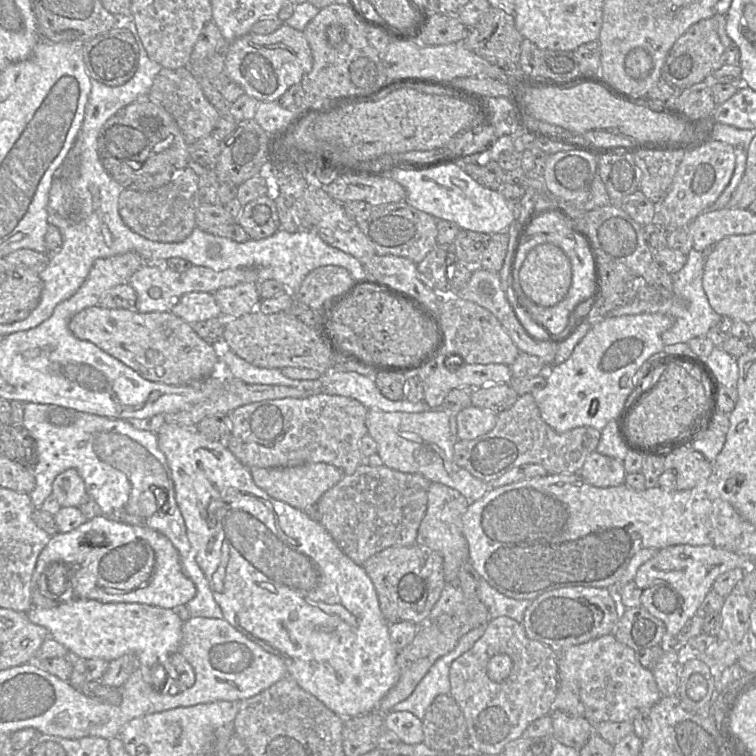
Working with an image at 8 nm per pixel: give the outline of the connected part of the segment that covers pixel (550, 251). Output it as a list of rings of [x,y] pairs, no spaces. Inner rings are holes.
[[[539,244],[528,252],[519,279],[523,292],[533,303],[542,307],[554,306],[570,288],[570,259],[554,244]]]

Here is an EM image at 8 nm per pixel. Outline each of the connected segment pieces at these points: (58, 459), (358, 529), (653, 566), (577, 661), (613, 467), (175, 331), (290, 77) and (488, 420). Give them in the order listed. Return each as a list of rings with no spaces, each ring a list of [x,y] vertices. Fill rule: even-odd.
[[[27,402],[24,406],[23,426],[35,439],[38,461],[32,470],[35,488],[29,493],[36,509],[41,509],[45,499],[52,494],[55,478],[67,469],[73,468],[84,481],[86,493],[100,506],[105,518],[129,525],[151,528],[165,535],[177,549],[184,574],[196,587],[195,597],[185,606],[191,617],[223,619],[223,612],[215,601],[210,584],[196,562],[192,545],[188,539],[184,518],[176,502],[172,473],[163,452],[159,449],[157,435],[135,428],[129,421],[111,419],[89,413],[76,413],[75,420],[67,426],[55,426],[49,421],[49,412],[57,405]]]
[[[362,462],[351,475],[327,490],[319,500],[320,524],[332,536],[342,551],[356,564],[363,564],[374,554],[395,546],[416,544],[418,530],[427,511],[431,481],[421,474],[400,472],[386,466],[371,466]]]
[[[672,545],[660,549],[658,553],[640,566],[634,582],[641,590],[641,604],[653,616],[661,620],[667,632],[676,636],[686,622],[697,614],[698,607],[716,578],[734,569],[750,569],[755,563],[734,551],[710,545]]]
[[[614,634],[572,646],[559,654],[558,679],[560,685],[567,685],[579,697],[585,707],[584,717],[593,725],[601,722],[632,722],[641,711],[650,710],[662,697],[653,672],[643,667],[637,652],[619,642]]]
[[[595,450],[587,456],[580,475],[589,484],[606,488],[623,484],[627,473],[623,461],[600,454]]]
[[[98,305],[75,314],[69,324],[70,332],[78,339],[91,342],[107,354],[136,371],[141,377],[166,385],[197,383],[217,373],[224,373],[220,366],[220,349],[202,340],[191,325],[171,312],[140,313],[136,310],[107,309]]]
[[[286,23],[270,34],[255,34],[249,32],[230,43],[225,59],[225,71],[230,81],[240,85],[245,94],[258,101],[278,101],[293,85],[301,83],[303,77],[312,69],[312,52],[304,34]]]
[[[473,405],[457,413],[459,440],[472,440],[491,431],[497,421],[497,413]]]

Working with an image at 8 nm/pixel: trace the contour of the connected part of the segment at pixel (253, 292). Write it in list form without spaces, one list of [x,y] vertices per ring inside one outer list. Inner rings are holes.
[[[240,283],[213,293],[222,318],[237,318],[254,311],[261,300],[258,287],[258,283]]]

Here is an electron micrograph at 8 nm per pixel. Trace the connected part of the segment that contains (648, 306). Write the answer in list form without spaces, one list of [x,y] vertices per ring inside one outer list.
[[[692,248],[687,254],[687,261],[683,268],[671,274],[673,284],[673,297],[671,299],[663,299],[662,302],[649,303],[636,299],[631,303],[614,309],[610,316],[619,317],[625,315],[637,314],[664,314],[670,315],[674,319],[672,327],[661,335],[664,345],[676,343],[688,343],[689,340],[696,337],[705,337],[708,330],[717,325],[721,318],[717,312],[711,307],[707,295],[703,289],[702,277],[705,265],[705,259],[702,252]]]

